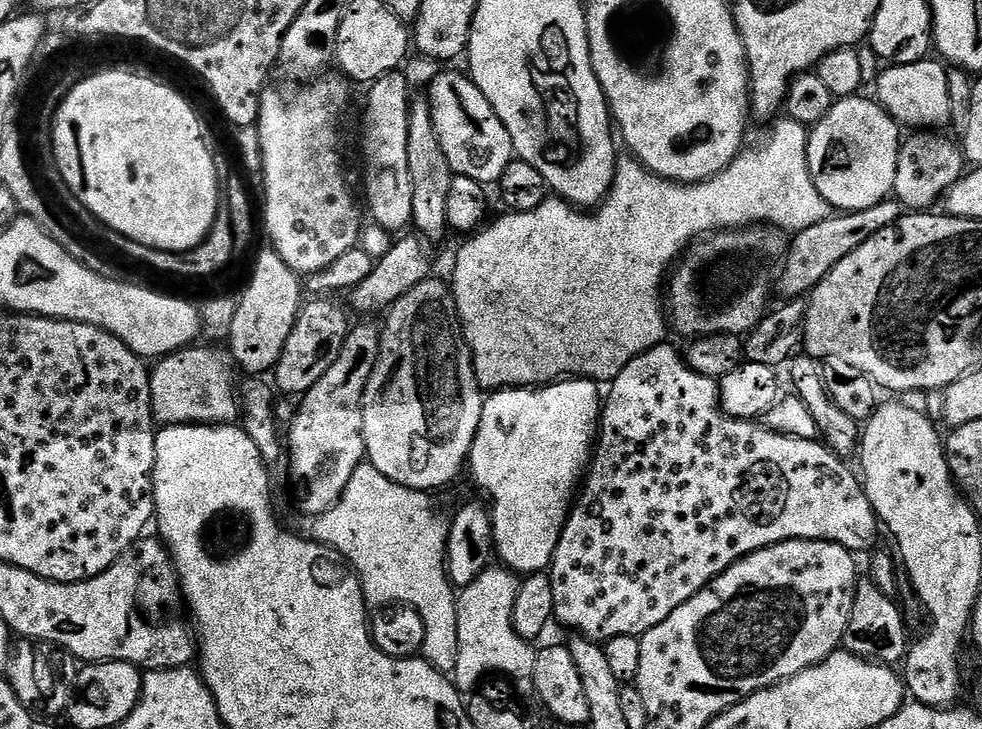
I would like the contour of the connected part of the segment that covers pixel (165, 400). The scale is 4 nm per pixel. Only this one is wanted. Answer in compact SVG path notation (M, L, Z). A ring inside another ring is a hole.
M189 346L157 359L150 372L152 418L157 425L231 424L241 419L237 365L231 351L220 346Z

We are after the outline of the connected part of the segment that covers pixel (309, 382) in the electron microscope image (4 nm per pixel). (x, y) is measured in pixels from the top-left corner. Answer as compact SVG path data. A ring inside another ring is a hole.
M334 299L309 300L309 304L307 301L301 307L300 317L296 319L294 330L290 330L290 338L286 338L286 346L274 369L275 387L280 392L284 391L283 395L288 398L303 397L314 386L314 382L318 382L318 378L322 378L322 374L326 374L326 370L330 370L330 366L338 362L338 354L342 354L342 346L350 331L348 316L332 301Z

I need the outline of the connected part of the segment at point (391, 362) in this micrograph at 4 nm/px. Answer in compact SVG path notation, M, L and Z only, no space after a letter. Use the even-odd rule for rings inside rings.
M435 278L423 280L414 290L410 290L397 304L387 309L388 321L382 324L380 334L380 353L378 362L368 379L368 385L364 391L364 409L362 410L362 426L364 427L364 451L367 463L374 465L386 478L398 482L407 488L416 488L420 492L431 493L432 488L444 488L460 471L465 471L468 463L468 455L474 446L474 434L478 434L478 426L482 422L482 410L484 409L485 393L480 387L476 377L476 367L472 361L472 351L468 349L468 343L464 337L464 327L460 324L460 315L456 309L456 300L452 297L451 287Z

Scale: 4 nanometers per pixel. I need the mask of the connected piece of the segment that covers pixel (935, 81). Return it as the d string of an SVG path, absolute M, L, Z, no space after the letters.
M925 58L918 63L906 63L889 65L885 67L877 77L874 91L877 92L877 101L897 121L898 124L913 128L938 128L940 124L946 124L950 112L950 96L948 96L947 67L941 61L934 61L933 58Z

